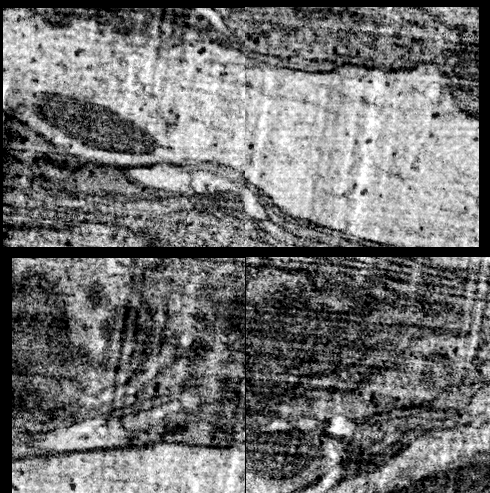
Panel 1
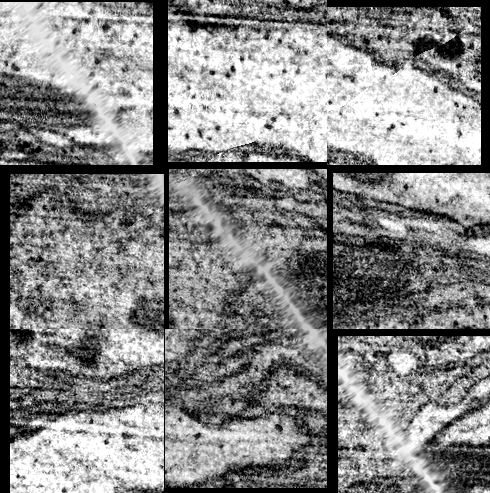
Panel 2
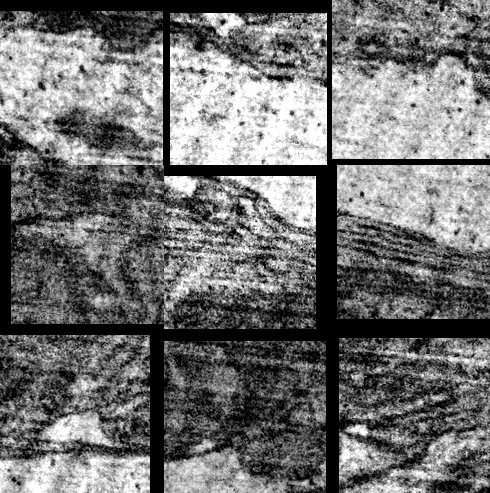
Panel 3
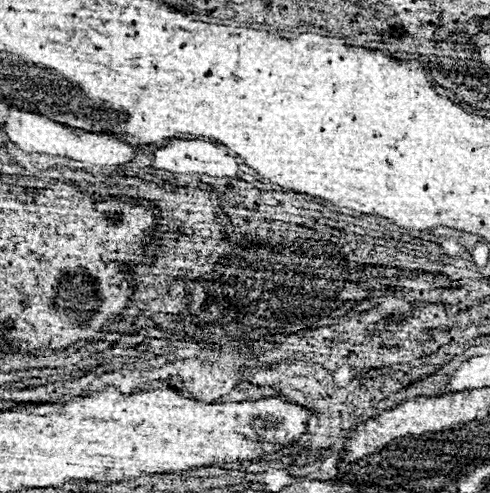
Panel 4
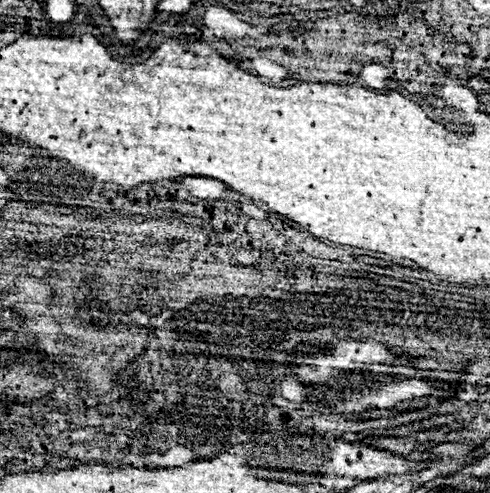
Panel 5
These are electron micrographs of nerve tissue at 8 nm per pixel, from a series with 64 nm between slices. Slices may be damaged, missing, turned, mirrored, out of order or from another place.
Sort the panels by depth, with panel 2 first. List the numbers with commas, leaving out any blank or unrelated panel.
2, 4, 1, 3, 5

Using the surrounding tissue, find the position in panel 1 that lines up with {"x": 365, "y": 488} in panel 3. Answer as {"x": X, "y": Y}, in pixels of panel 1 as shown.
{"x": 354, "y": 489}

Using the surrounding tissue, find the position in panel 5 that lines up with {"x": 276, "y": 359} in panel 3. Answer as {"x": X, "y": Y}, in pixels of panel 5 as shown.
{"x": 277, "y": 363}

